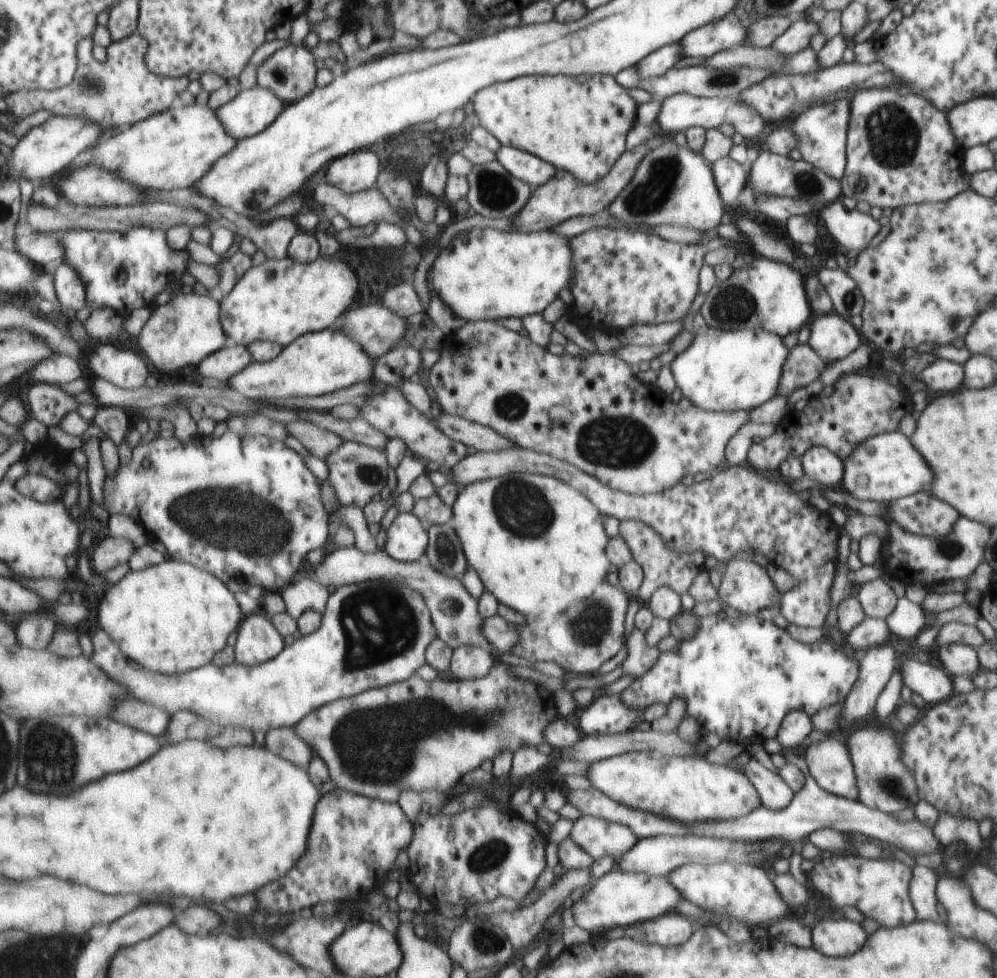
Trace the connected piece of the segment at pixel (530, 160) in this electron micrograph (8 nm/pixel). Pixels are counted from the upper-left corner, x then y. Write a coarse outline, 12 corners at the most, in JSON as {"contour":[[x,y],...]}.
{"contour":[[500,145],[496,161],[531,189],[547,183],[554,166],[521,149]]}

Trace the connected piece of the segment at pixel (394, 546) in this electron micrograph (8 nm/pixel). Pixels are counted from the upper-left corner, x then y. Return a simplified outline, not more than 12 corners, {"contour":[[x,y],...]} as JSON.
{"contour":[[413,512],[399,513],[382,551],[413,563],[428,547],[427,529]]}

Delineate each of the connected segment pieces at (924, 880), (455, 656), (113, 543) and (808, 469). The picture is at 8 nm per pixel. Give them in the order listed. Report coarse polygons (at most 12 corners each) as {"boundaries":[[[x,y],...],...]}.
{"boundaries":[[[913,868],[909,896],[917,918],[935,918],[938,873]],[[479,646],[452,650],[454,679],[473,680],[495,664],[490,650]],[[105,537],[93,564],[101,572],[128,563],[137,546],[127,538]],[[821,445],[800,457],[809,480],[835,486],[841,459]]]}

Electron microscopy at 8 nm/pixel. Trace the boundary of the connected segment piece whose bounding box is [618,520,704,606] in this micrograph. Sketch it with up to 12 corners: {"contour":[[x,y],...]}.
{"contour":[[620,522],[620,538],[639,564],[636,593],[646,606],[663,586],[687,593],[703,553],[673,553],[643,522]]}

